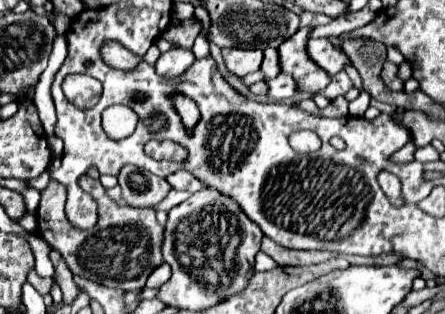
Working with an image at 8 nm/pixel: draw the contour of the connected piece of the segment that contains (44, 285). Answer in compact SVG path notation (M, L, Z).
M32 273L32 275L28 277L28 281L30 281L42 295L50 295L50 289L52 289L52 285L54 285L54 279L40 279L36 273Z

